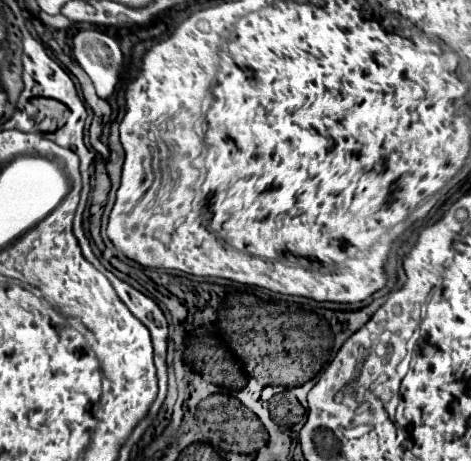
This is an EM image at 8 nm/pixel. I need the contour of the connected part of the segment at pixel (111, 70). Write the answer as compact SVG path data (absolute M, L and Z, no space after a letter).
M97 29L80 30L73 40L75 60L93 80L97 96L107 100L119 82L123 52L119 41Z

